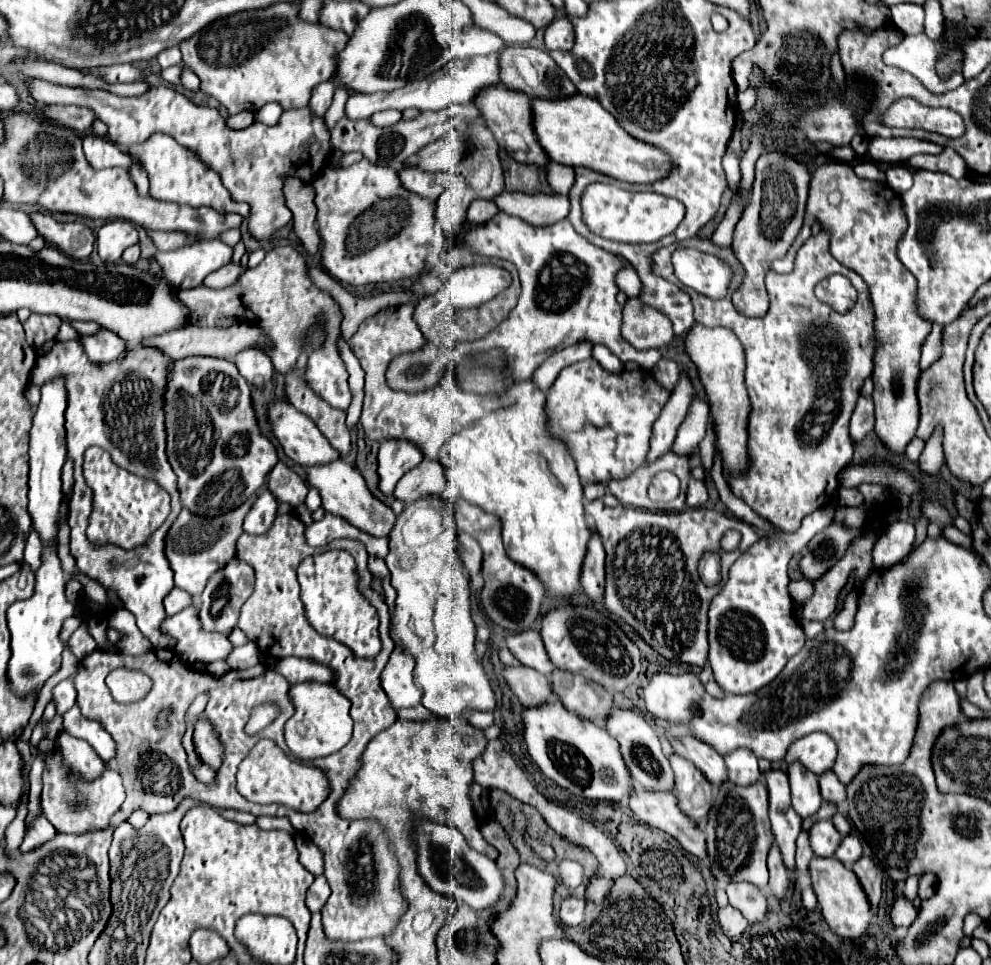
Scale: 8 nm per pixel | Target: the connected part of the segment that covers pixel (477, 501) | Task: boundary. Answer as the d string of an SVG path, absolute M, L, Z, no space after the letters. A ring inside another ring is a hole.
M414 305L380 309L376 315L362 321L350 345L366 373L366 397L360 417L366 437L372 441L406 439L418 445L426 459L438 459L446 469L446 479L458 487L462 499L502 519L502 539L512 561L534 571L558 597L580 591L580 567L590 541L590 529L584 517L582 483L576 473L574 459L570 457L566 443L548 431L546 393L534 387L532 379L514 381L500 395L470 393L460 387L458 369L454 365L448 367L446 375L432 389L418 393L390 389L386 383L386 369L390 361L402 353L420 351L426 345L426 337L414 321Z

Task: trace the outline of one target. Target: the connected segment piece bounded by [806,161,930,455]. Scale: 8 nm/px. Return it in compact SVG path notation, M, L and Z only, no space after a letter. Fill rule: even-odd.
M830 161L822 167L818 167L812 173L810 179L810 191L808 191L808 203L806 211L812 213L824 229L830 231L830 251L832 255L848 269L856 271L868 285L870 297L876 311L876 355L874 355L874 403L876 403L876 435L882 439L882 443L892 451L902 455L906 451L906 445L916 437L916 427L920 419L918 411L918 399L916 399L916 381L920 375L920 347L924 339L930 333L930 323L916 313L916 285L914 275L898 261L896 245L906 231L906 215L902 211L900 197L888 189L886 185L872 183L858 179L856 173L848 163Z

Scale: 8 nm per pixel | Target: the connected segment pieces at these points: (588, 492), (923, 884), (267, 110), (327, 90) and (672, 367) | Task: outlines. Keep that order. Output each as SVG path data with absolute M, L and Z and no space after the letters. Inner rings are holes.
M588 483L584 485L584 499L592 501L592 499L600 499L606 493L606 487L602 483Z
M926 873L920 879L920 887L918 887L918 895L920 899L928 899L934 893L934 883L936 883L936 875L934 873Z
M268 103L255 114L255 120L274 125L274 123L278 123L280 113L282 113L282 107L278 103Z
M330 79L330 81L326 81L326 83L320 83L320 85L312 91L310 107L312 107L312 113L314 113L314 115L324 117L326 109L330 107L330 101L332 101L332 95L334 95L336 85L338 85L338 81L336 81L336 79Z
M662 359L658 361L658 365L652 369L656 381L660 385L664 385L668 391L674 389L674 385L678 383L680 379L680 369L678 369L678 363L676 361L670 361L670 359Z

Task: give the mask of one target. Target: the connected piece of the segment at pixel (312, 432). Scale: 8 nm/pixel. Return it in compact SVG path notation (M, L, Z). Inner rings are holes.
M278 401L274 405L270 405L268 411L270 423L272 423L272 431L276 435L276 439L280 441L280 445L284 447L286 455L290 459L294 459L298 465L302 467L312 467L312 465L326 465L336 461L340 455L336 453L336 449L330 445L330 441L318 431L318 427L312 423L310 417L306 417L304 413L300 413L298 409L294 409L290 403Z

